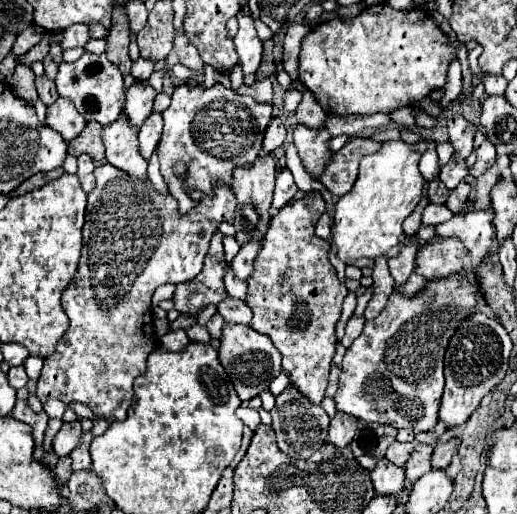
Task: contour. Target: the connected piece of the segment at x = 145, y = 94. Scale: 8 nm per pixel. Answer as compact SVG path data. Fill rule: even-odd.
M135 83L133 87L127 89L127 101L123 113L127 115L127 121L135 127L141 129L143 121L151 115L151 105L155 99L155 91L143 83Z

